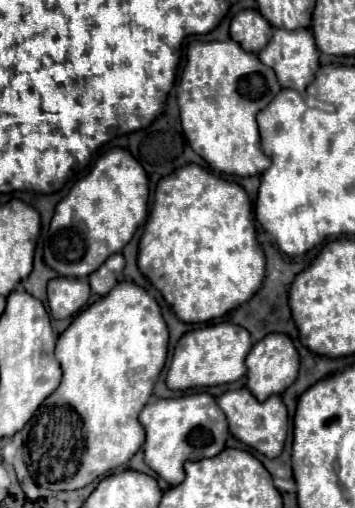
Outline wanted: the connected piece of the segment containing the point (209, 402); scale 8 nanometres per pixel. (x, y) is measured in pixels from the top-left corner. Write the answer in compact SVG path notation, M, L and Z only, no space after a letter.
M186 394L180 398L158 400L152 398L140 412L140 424L146 430L144 442L144 462L170 486L176 486L184 480L184 462L214 458L226 446L228 422L224 412L220 412L216 400L206 394Z

